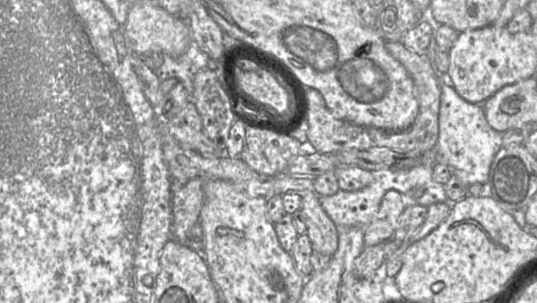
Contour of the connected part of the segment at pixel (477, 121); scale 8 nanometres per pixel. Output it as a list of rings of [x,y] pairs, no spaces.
[[[443,72],[437,73],[441,90],[439,110],[439,134],[434,149],[443,158],[443,162],[449,166],[452,175],[470,184],[485,183],[489,177],[490,166],[495,154],[502,145],[502,134],[494,130],[487,122],[482,105],[473,104],[463,99],[454,89],[449,76]]]

